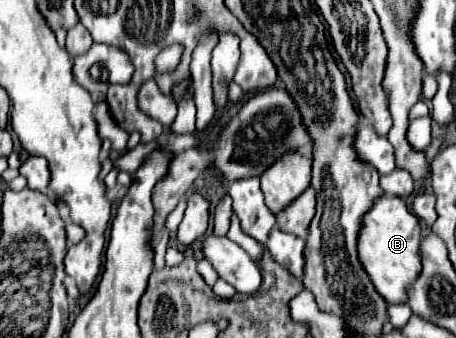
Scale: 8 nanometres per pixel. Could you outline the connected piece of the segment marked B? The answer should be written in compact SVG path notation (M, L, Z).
M383 196L383 200L367 212L359 234L359 260L363 260L363 268L367 268L367 274L387 304L407 302L407 288L421 274L421 226L407 210L403 198Z

